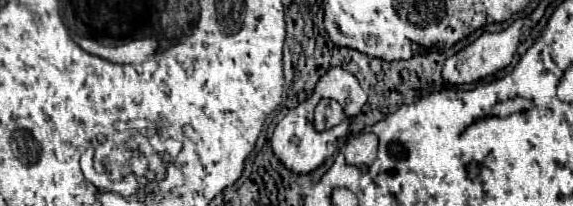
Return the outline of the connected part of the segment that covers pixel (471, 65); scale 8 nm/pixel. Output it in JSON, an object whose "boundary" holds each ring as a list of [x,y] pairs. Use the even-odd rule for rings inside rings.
{"boundary":[[[522,19],[515,20],[504,31],[498,31],[498,33],[482,33],[474,43],[466,45],[462,51],[458,51],[456,55],[448,57],[446,63],[444,63],[444,69],[442,69],[442,77],[448,81],[448,83],[474,83],[482,77],[488,77],[496,71],[502,71],[504,67],[510,65],[518,45],[520,45],[521,38]]]}

